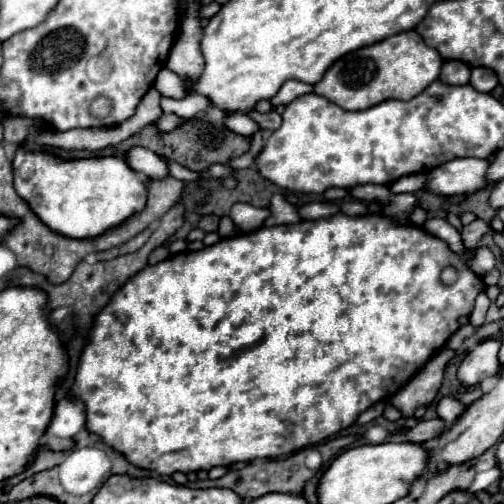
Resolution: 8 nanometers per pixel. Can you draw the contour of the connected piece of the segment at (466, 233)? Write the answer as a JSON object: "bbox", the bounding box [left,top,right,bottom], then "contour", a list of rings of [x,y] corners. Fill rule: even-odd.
{"bbox":[462,218,489,249],"contour":[[[476,218],[472,223],[463,227],[462,240],[466,248],[474,249],[478,241],[488,231],[489,226],[480,218]]]}

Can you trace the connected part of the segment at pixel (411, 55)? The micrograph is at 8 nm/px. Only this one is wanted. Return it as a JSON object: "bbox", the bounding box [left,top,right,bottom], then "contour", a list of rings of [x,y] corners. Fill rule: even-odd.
{"bbox":[314,30,442,110],"contour":[[[408,30],[342,56],[326,70],[324,78],[314,84],[314,92],[332,100],[344,110],[366,110],[390,98],[412,100],[438,78],[442,64],[442,56],[434,48],[428,48],[420,34],[416,50],[416,30]]]}

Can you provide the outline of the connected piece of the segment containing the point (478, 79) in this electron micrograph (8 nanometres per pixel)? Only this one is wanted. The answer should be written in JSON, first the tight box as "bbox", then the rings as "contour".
{"bbox":[470,68,498,92],"contour":[[[474,68],[472,76],[470,76],[470,84],[478,92],[492,92],[498,84],[498,78],[490,68]]]}

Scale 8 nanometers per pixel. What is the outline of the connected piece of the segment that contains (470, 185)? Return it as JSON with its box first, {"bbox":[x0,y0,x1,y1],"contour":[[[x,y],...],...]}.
{"bbox":[426,158,490,196],"contour":[[[454,158],[430,172],[426,190],[444,196],[474,194],[488,186],[488,168],[490,162],[482,158]]]}

